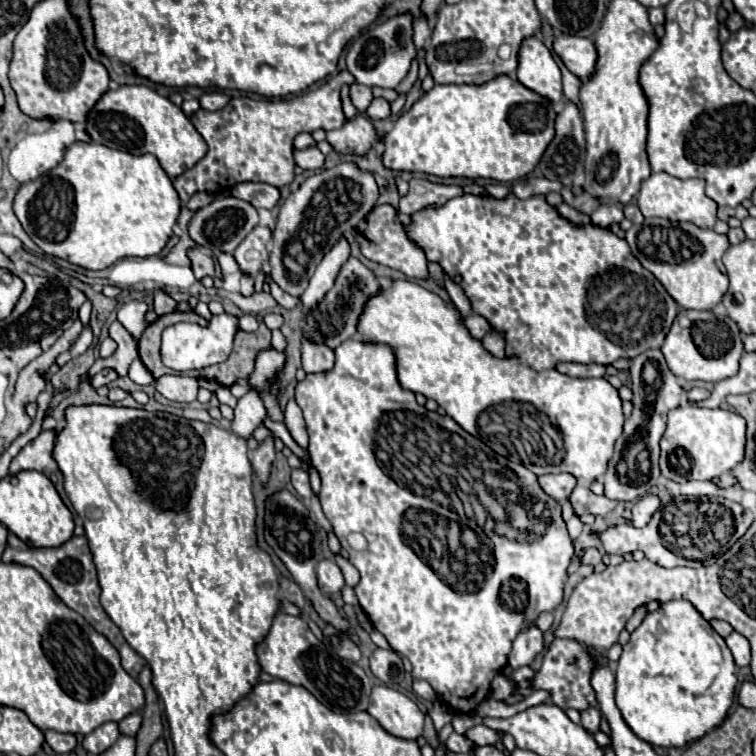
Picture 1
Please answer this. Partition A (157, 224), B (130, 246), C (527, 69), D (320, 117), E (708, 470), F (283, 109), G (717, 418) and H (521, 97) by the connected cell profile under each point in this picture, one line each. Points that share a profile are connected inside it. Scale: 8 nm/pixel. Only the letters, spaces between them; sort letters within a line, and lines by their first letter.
A B
C
D F
E G
H

